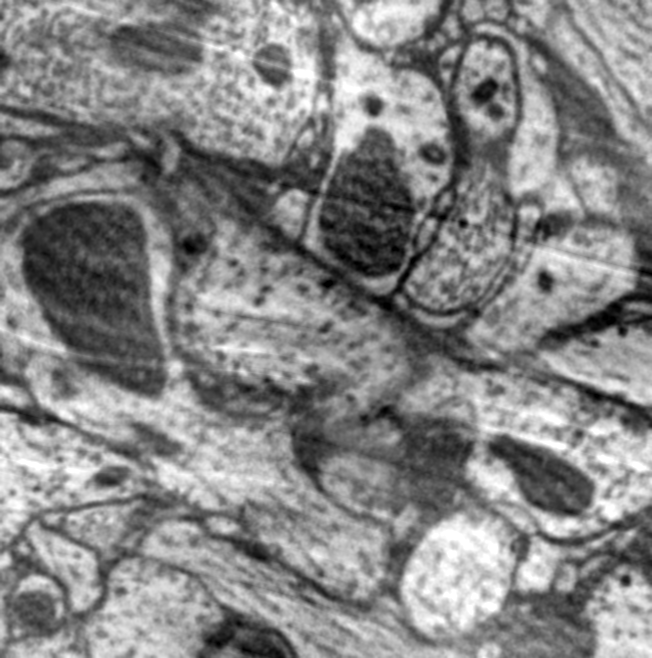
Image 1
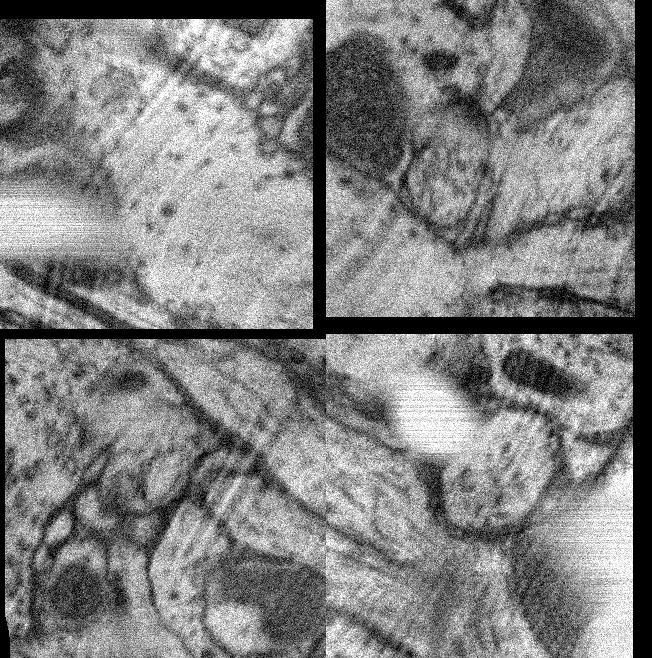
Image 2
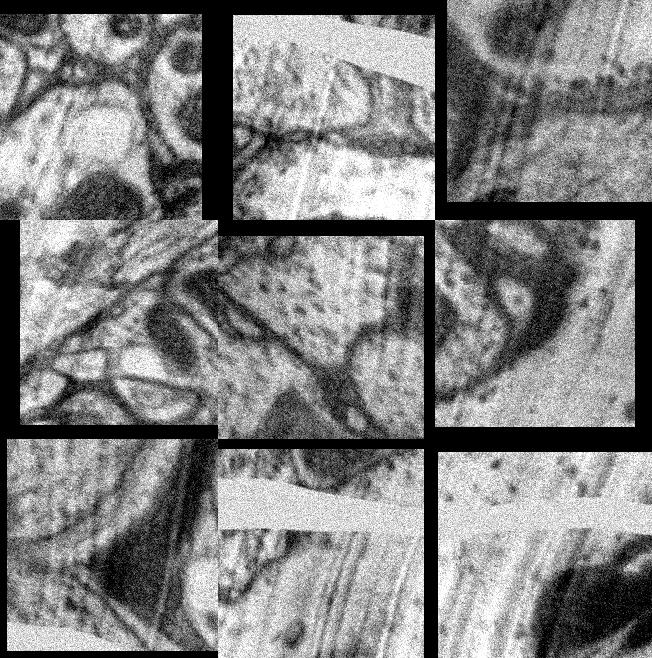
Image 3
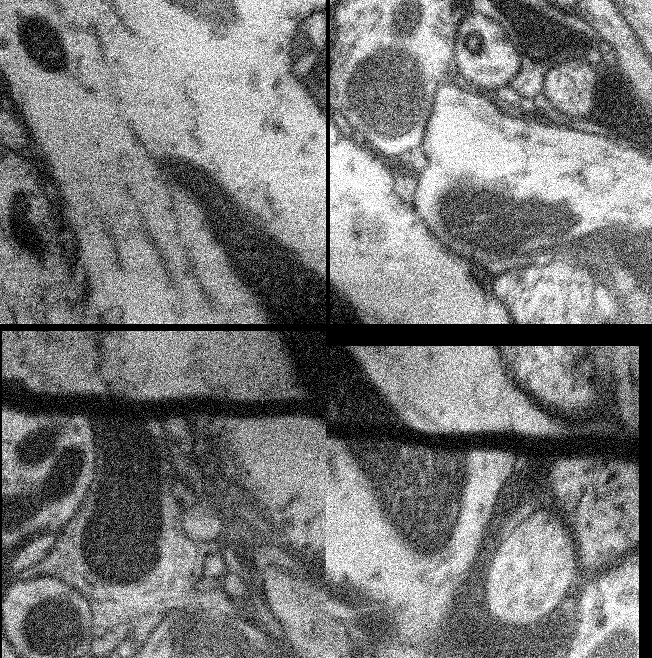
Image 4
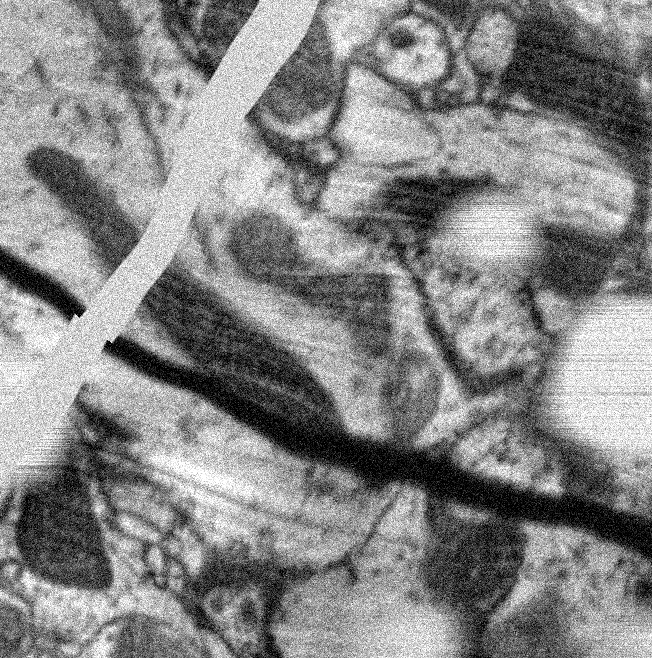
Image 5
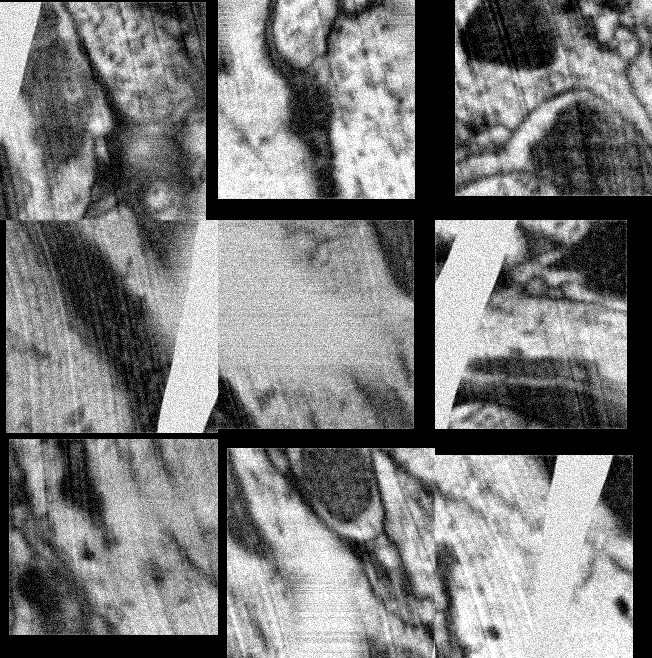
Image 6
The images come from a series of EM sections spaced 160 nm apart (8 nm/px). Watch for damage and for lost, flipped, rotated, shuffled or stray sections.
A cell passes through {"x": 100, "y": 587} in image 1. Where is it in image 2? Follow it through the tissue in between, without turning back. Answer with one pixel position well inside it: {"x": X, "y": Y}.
{"x": 151, "y": 652}

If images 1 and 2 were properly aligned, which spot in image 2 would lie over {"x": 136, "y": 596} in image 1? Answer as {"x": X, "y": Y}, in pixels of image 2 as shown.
{"x": 175, "y": 550}

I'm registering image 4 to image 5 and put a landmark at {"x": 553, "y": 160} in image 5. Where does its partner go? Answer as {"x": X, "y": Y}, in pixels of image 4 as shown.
{"x": 634, "y": 181}

